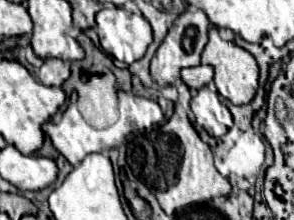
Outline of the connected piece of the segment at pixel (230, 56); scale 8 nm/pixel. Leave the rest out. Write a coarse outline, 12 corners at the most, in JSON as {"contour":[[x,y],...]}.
{"contour":[[215,27],[201,63],[221,97],[245,105],[257,91],[255,57]]}

